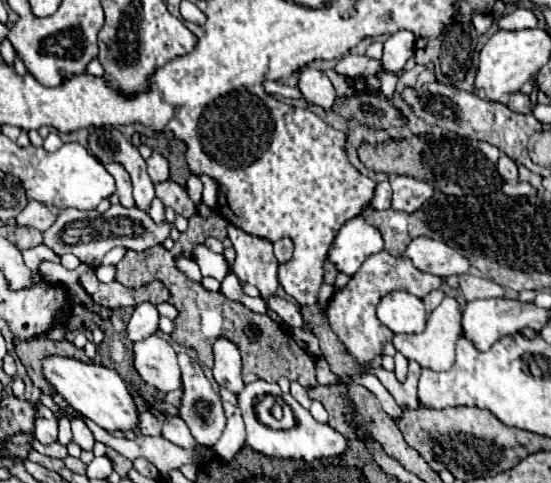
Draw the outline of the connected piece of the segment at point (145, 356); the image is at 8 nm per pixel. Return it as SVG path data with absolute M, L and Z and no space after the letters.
M156 334L134 344L134 366L146 384L164 394L182 386L176 352Z

